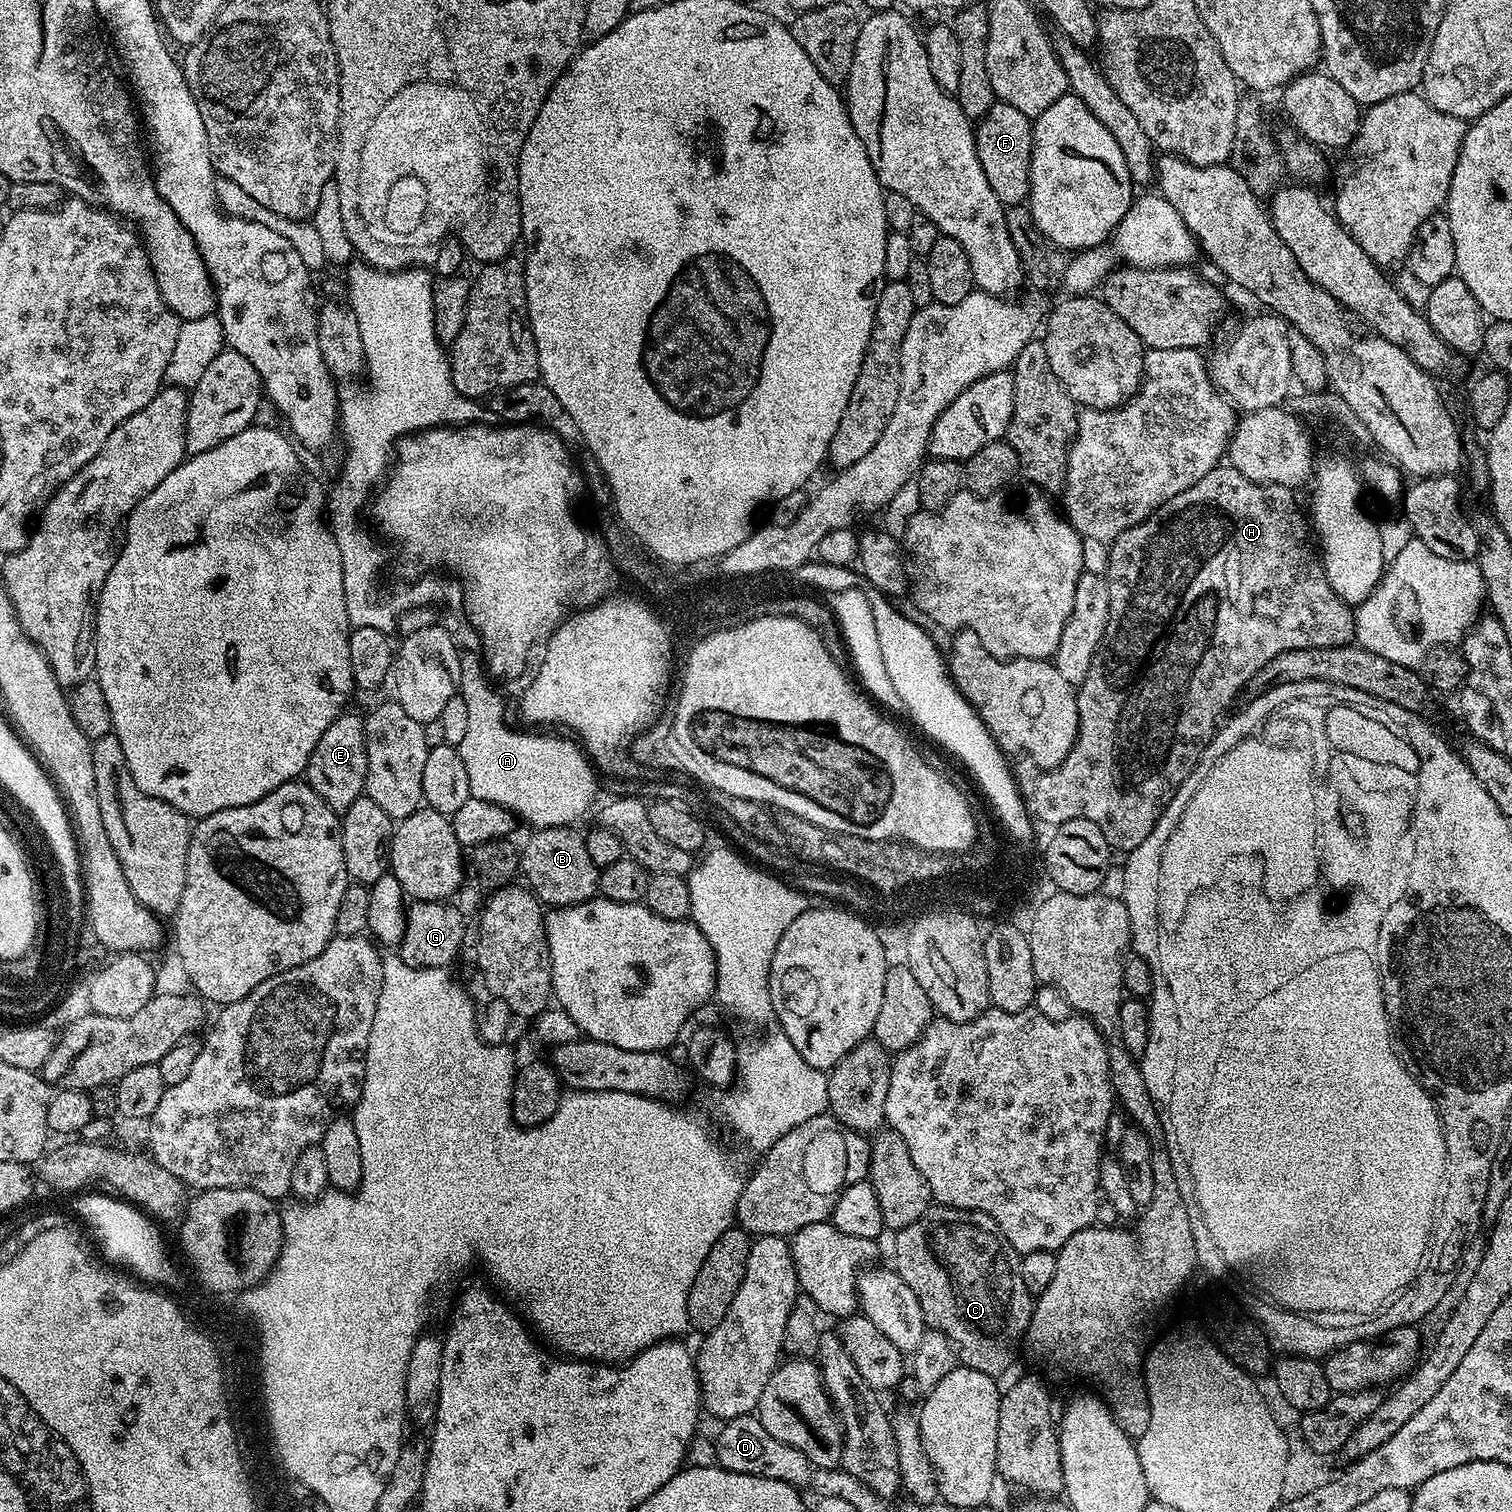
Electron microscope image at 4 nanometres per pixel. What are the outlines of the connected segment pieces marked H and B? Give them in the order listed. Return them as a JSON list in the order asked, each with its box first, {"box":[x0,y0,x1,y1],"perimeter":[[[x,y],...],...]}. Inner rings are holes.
[{"box":[1031,466,1357,854],"perimeter":[[[1218,466],[1206,474],[1206,478],[1198,478],[1190,490],[1182,490],[1174,498],[1170,498],[1158,510],[1154,510],[1138,526],[1127,528],[1110,545],[1110,566],[1107,581],[1110,590],[1110,618],[1106,622],[1106,630],[1098,650],[1094,654],[1094,662],[1090,662],[1090,670],[1086,678],[1076,688],[1078,702],[1078,734],[1070,754],[1056,768],[1041,771],[1038,783],[1031,795],[1036,799],[1034,816],[1039,823],[1055,826],[1071,820],[1089,820],[1102,830],[1109,849],[1116,848],[1121,854],[1132,852],[1154,830],[1164,807],[1174,798],[1174,794],[1182,786],[1182,782],[1196,764],[1205,755],[1204,747],[1212,740],[1216,732],[1216,719],[1220,716],[1224,704],[1232,704],[1236,695],[1252,683],[1254,674],[1270,662],[1270,658],[1278,658],[1286,650],[1306,650],[1322,646],[1342,646],[1353,643],[1357,639],[1357,616],[1355,611],[1330,586],[1324,573],[1324,565],[1313,541],[1310,539],[1310,528],[1306,516],[1300,513],[1296,505],[1293,489],[1281,484],[1259,484],[1246,478],[1238,469],[1231,466]]]},{"box":[519,826,601,908],"perimeter":[[[572,826],[542,828],[533,831],[524,848],[522,844],[519,849],[520,872],[541,905],[565,908],[591,900],[599,893],[601,868],[590,858],[583,835],[576,830]]]}]

